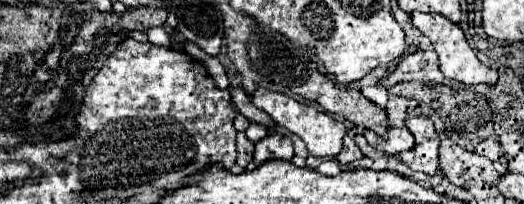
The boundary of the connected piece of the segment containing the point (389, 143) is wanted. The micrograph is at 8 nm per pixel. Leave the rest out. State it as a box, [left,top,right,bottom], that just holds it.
[364,128,414,154]

